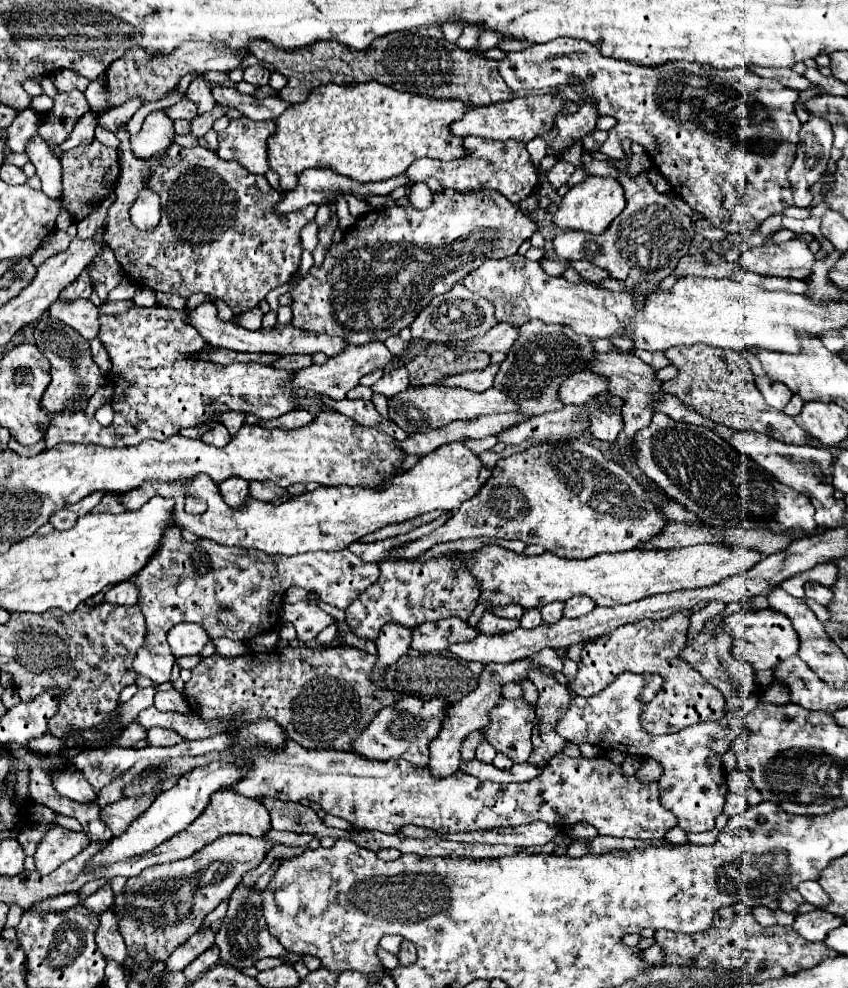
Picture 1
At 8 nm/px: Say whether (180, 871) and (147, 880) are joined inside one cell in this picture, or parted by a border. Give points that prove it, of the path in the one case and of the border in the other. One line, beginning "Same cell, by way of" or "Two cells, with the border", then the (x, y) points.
Same cell, by way of (148, 878)

